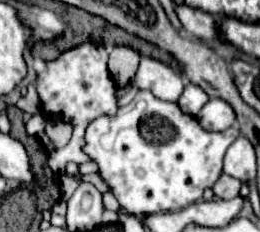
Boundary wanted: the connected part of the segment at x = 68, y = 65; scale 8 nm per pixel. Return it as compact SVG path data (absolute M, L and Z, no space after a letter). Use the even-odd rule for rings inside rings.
M83 43L75 49L69 49L61 53L55 61L47 63L47 71L39 73L37 77L37 91L41 97L41 107L43 113L51 115L53 119L63 119L73 123L73 137L71 141L49 155L49 167L51 169L65 169L69 161L73 163L85 163L89 161L87 155L81 151L83 147L83 131L91 119L107 113L113 115L117 111L117 97L115 97L115 83L109 77L107 71L107 57L109 51L103 45L93 45L93 43Z

